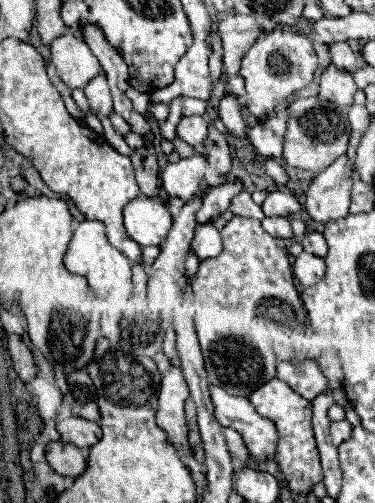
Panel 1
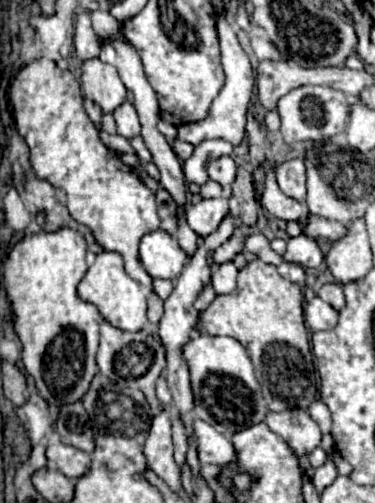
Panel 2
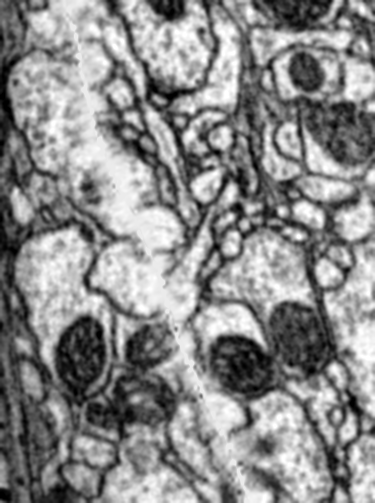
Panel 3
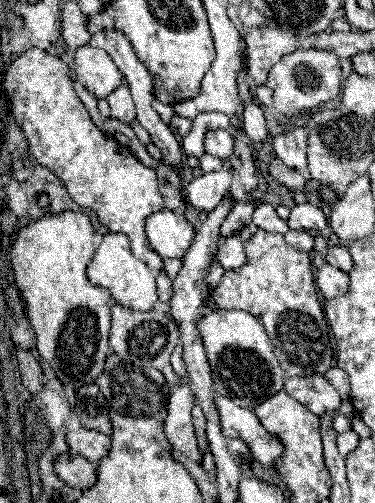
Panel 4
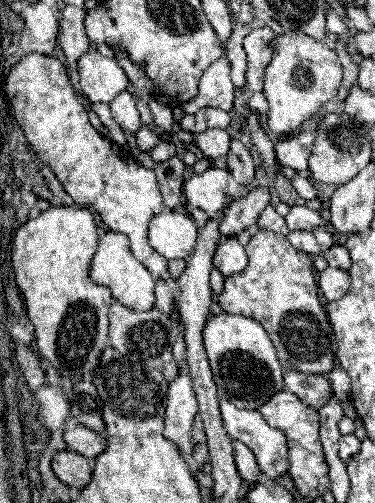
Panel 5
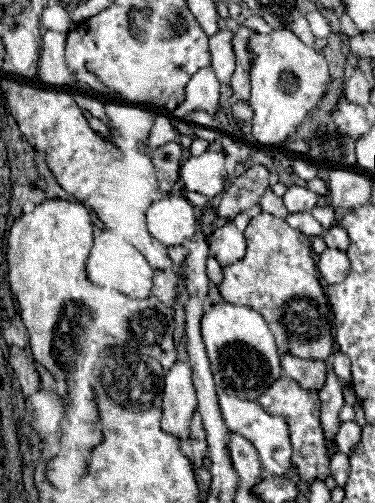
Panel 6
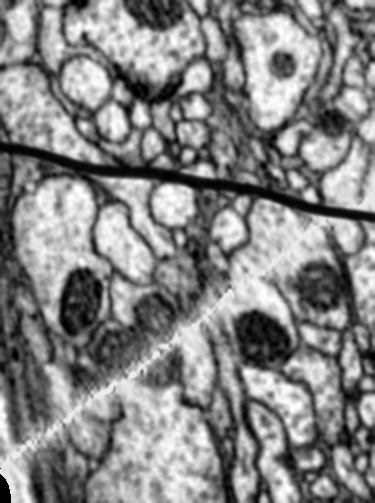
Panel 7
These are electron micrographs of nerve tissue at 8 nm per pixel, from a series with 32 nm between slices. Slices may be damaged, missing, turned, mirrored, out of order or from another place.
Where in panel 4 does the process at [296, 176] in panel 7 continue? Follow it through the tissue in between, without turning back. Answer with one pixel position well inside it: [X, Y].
[294, 179]

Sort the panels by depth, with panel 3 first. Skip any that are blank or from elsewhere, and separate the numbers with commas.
3, 2, 4, 1, 5, 6, 7

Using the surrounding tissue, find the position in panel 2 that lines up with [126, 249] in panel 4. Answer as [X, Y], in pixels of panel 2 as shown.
[119, 268]

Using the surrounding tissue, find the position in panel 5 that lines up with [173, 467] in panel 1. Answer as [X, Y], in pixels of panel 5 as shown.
[181, 479]

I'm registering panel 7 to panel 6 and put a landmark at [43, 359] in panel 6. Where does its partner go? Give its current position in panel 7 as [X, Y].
[54, 329]

